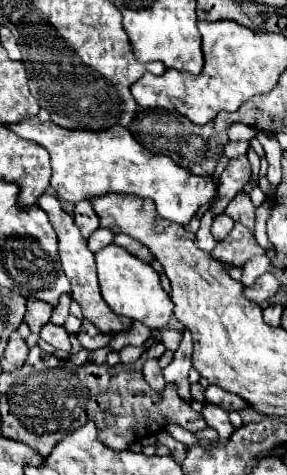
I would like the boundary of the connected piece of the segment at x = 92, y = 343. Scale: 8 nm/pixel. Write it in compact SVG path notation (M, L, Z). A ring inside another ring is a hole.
M83 319L83 325L81 325L81 331L79 331L77 339L79 339L79 343L81 343L83 349L95 351L95 349L107 347L109 341L111 341L111 335L97 335L97 329L93 327L93 323L89 323L87 319Z

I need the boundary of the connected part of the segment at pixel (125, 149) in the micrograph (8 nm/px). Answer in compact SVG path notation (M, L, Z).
M37 117L33 119L25 119L21 123L15 125L15 133L23 139L35 141L39 145L43 145L49 155L51 155L51 167L53 167L53 175L51 175L51 187L55 189L57 197L61 197L63 201L69 203L79 203L83 199L89 199L93 195L105 195L105 193L125 193L125 195L139 195L139 197L147 197L153 199L157 205L157 211L161 217L171 219L175 223L187 225L191 221L191 217L197 213L197 209L201 205L207 205L217 191L217 181L213 177L199 177L193 175L189 169L185 171L185 167L177 165L171 157L167 155L153 155L149 153L141 143L137 143L137 139L121 125L115 125L113 131L85 131L85 129L63 129L55 123L43 123Z

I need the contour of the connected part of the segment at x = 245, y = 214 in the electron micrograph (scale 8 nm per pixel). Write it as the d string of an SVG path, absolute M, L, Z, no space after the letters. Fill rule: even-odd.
M239 193L239 195L227 205L225 213L227 213L231 219L243 223L247 229L253 231L253 225L255 225L255 207L253 207L253 203L251 203L251 199L249 199L247 193Z

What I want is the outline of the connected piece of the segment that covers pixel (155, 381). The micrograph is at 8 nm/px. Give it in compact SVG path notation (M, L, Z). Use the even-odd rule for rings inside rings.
M147 359L145 367L143 367L143 375L145 375L145 381L151 385L153 391L161 391L165 387L165 379L161 375L157 359Z

